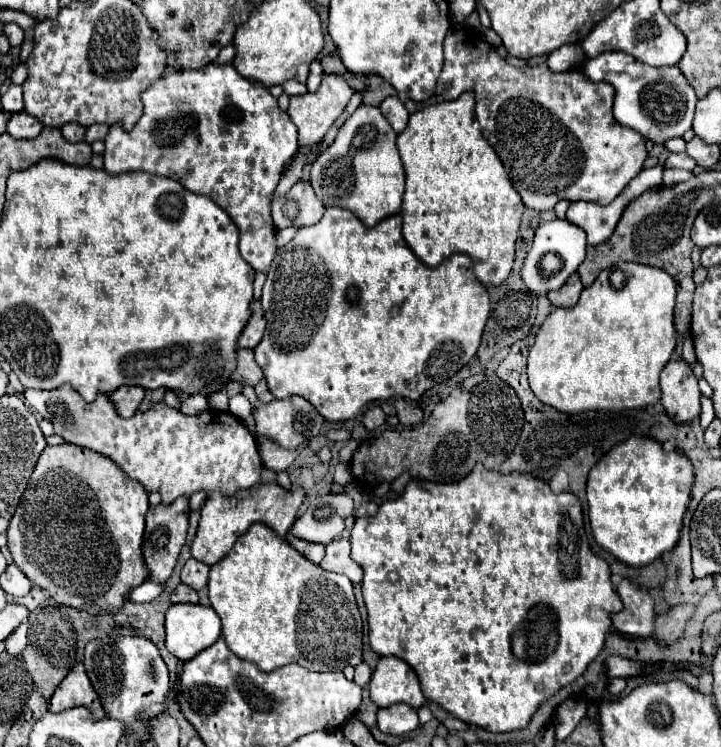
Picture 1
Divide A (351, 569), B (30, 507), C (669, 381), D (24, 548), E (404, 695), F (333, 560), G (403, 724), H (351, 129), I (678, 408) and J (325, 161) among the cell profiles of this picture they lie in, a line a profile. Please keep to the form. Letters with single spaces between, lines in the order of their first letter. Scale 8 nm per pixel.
A F
B D
C I
E
G
H J

